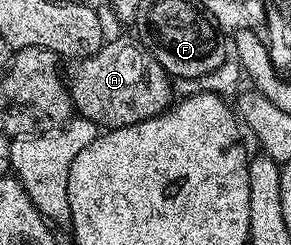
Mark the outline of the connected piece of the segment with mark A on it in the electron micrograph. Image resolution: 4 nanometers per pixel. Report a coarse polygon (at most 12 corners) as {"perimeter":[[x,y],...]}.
{"perimeter":[[133,37],[76,60],[76,114],[110,131],[162,115],[174,80]]}

